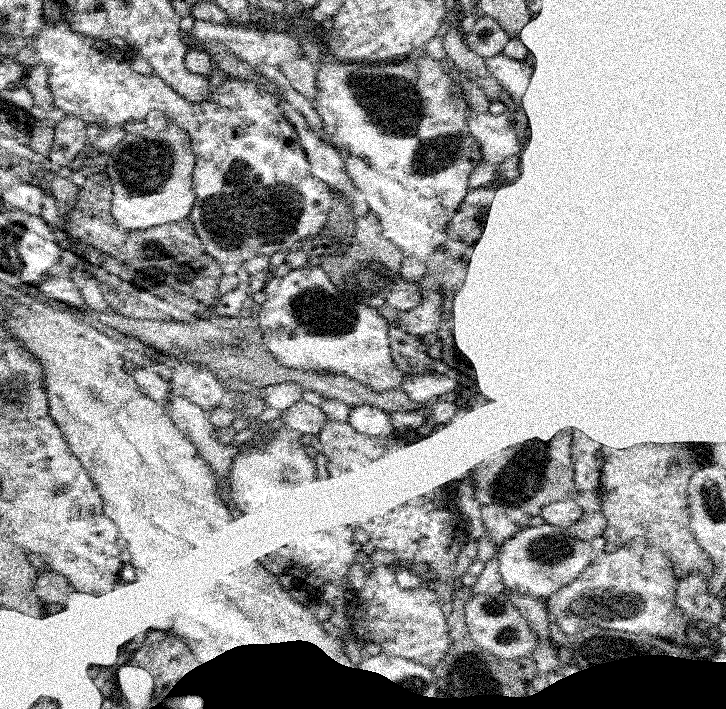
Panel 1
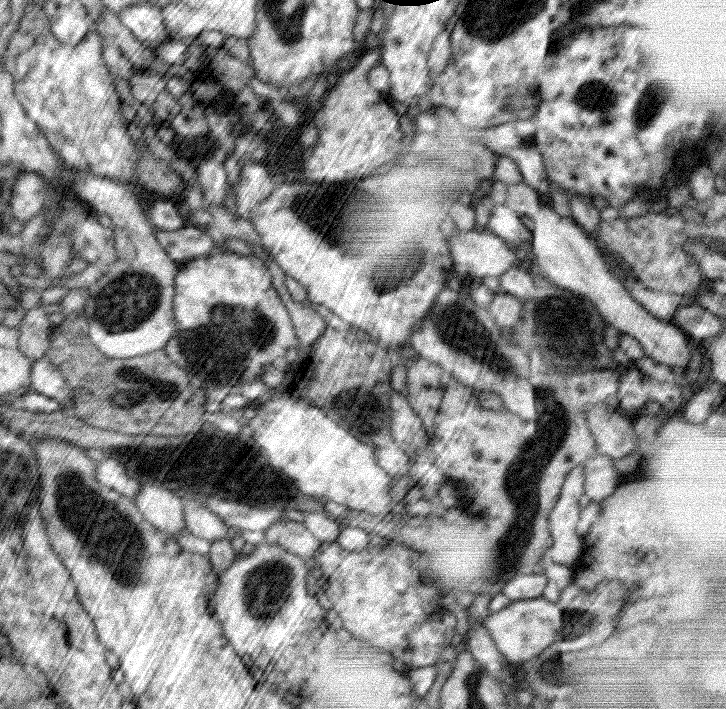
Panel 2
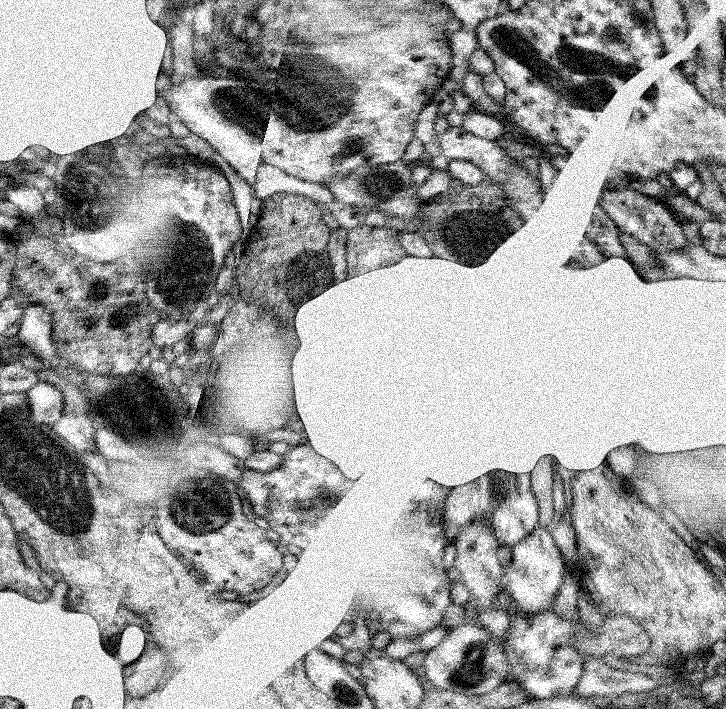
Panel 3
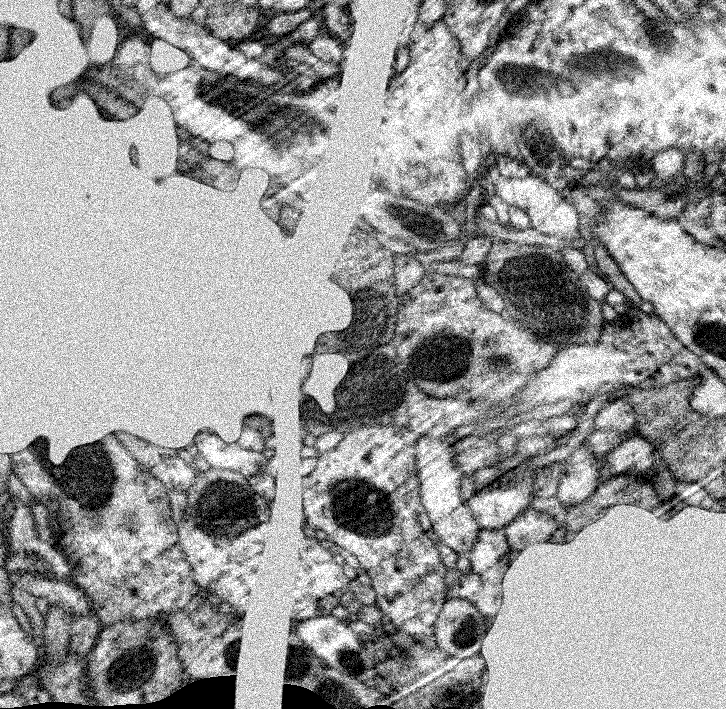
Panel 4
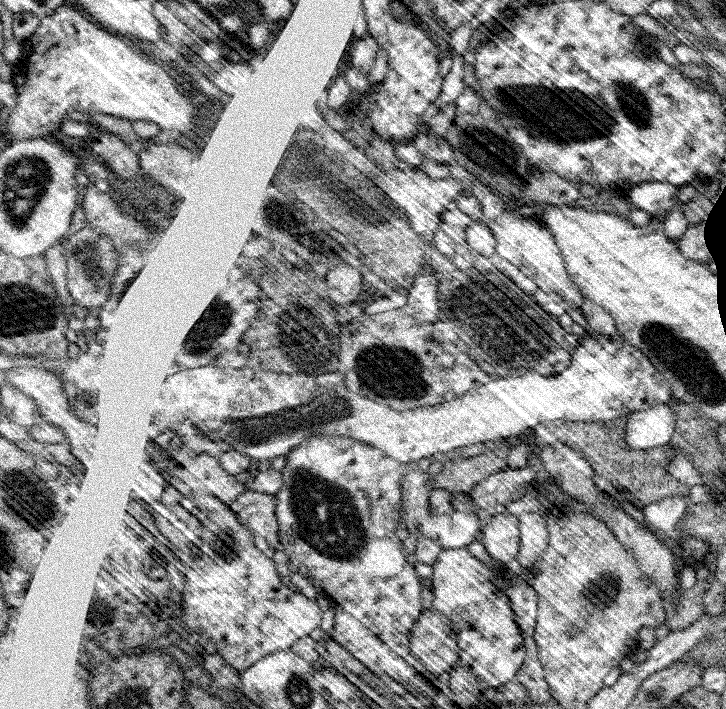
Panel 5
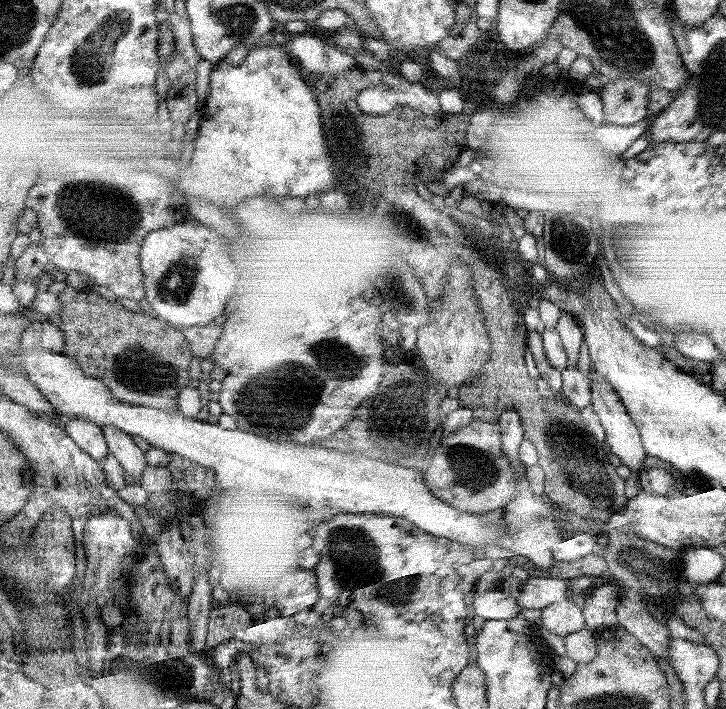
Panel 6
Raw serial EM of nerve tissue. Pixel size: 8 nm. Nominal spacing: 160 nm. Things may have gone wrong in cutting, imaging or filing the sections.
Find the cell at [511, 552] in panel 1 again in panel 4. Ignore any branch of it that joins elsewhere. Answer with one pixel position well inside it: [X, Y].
[532, 533]

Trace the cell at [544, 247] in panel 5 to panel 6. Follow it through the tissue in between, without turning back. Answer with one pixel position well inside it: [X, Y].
[623, 437]

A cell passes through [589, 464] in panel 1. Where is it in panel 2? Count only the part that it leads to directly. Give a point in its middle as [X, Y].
[567, 549]

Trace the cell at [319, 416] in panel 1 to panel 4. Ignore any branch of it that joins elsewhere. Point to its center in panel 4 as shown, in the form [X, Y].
[223, 453]

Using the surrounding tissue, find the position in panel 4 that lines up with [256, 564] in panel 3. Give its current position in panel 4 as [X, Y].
[315, 579]

